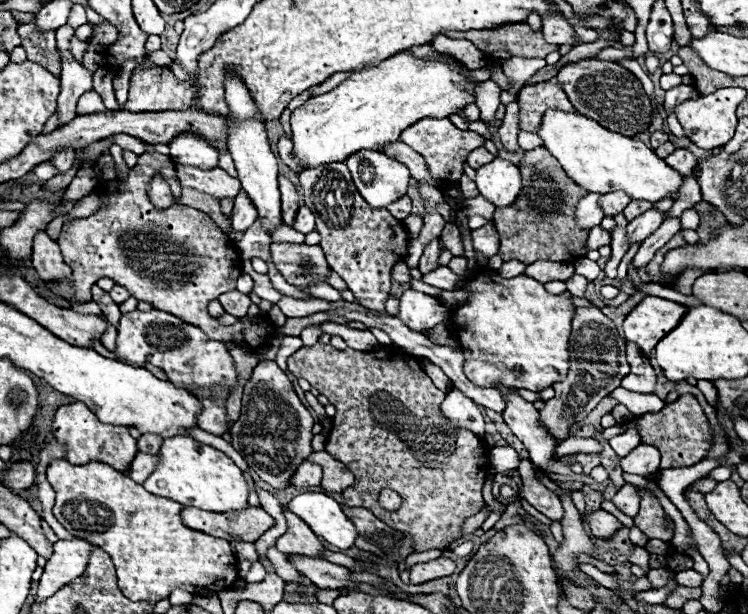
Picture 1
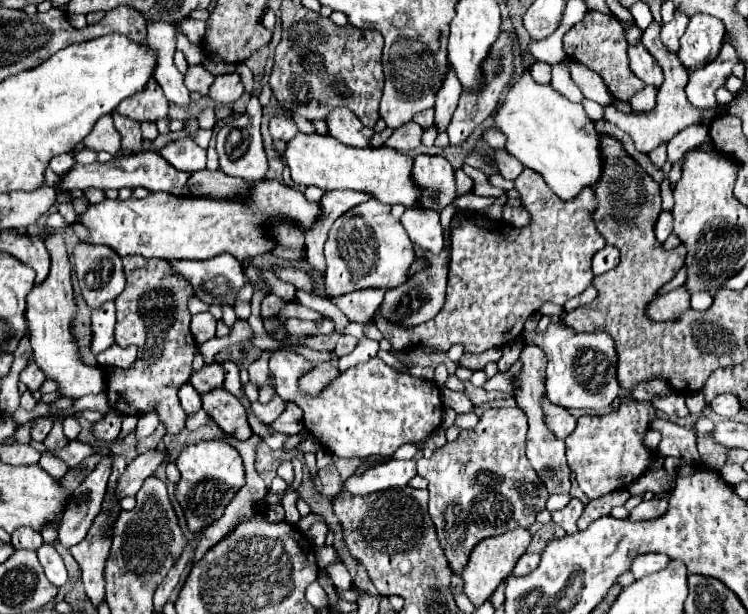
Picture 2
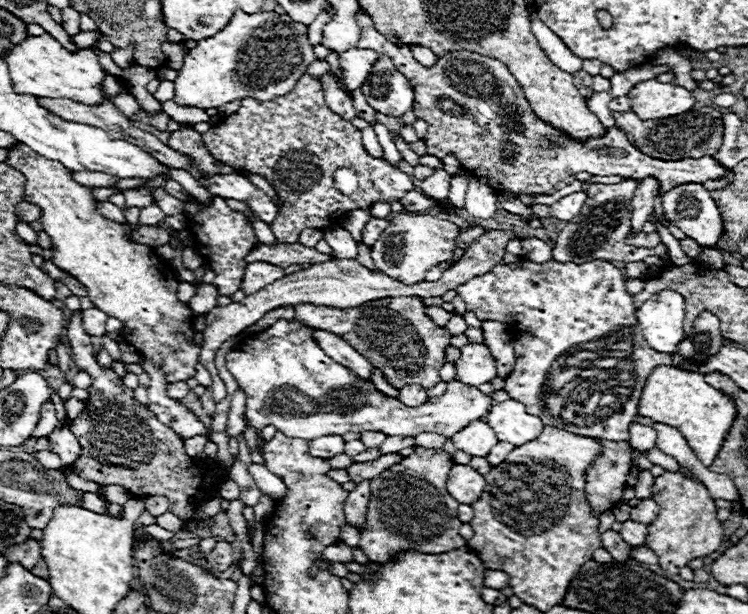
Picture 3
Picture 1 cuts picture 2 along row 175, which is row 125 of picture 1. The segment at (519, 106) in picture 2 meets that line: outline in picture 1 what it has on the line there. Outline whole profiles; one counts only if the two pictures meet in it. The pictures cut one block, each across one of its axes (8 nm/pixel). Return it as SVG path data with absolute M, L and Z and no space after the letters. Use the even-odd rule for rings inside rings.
M550 108L548 112L544 112L542 124L536 134L542 138L544 148L550 150L550 154L562 164L566 174L588 192L608 194L622 190L634 200L648 200L656 204L666 196L674 200L682 184L682 174L670 168L662 158L658 158L654 150L650 150L644 142L622 136L618 132L610 132L578 112Z

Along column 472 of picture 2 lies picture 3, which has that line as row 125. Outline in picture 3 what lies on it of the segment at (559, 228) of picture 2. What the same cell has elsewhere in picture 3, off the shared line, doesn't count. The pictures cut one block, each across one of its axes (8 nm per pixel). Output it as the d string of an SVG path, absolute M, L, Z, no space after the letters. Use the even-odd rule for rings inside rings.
M308 74L302 76L286 96L268 102L242 100L240 110L222 118L202 134L202 140L216 160L230 164L236 170L258 172L278 190L284 208L278 212L270 228L276 240L286 244L294 244L304 228L326 230L350 210L368 208L380 200L396 202L414 188L408 174L386 160L372 158L364 150L362 132L326 106L322 84ZM292 152L314 156L292 156ZM280 160L284 160L284 172L278 168ZM336 168L350 168L356 172L360 184L358 192L342 196L332 188L332 172Z

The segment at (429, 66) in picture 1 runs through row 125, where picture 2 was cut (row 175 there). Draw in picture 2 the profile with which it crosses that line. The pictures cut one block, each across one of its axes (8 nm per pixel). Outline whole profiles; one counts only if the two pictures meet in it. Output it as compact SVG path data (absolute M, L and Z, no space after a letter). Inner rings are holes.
M296 134L286 148L284 160L292 172L296 186L318 186L326 190L358 190L384 204L404 204L410 210L428 210L418 206L418 194L426 196L426 190L414 186L410 170L414 168L414 158L388 150L388 148L350 148L334 140L332 136L320 134Z

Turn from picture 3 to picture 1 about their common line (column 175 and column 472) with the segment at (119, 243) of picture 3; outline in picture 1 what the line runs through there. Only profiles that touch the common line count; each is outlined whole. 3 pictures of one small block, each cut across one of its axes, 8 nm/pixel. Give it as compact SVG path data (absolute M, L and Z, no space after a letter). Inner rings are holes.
M490 268L482 274L472 274L464 290L468 298L450 314L448 324L452 336L464 350L464 374L470 382L482 388L502 384L542 392L566 378L570 320L576 314L570 292L554 296L526 274L502 278Z

